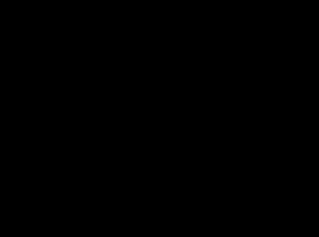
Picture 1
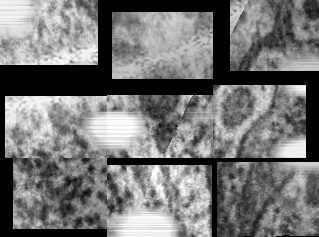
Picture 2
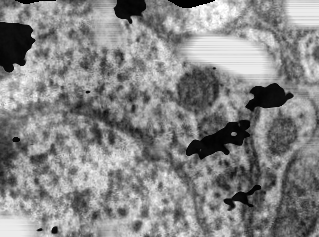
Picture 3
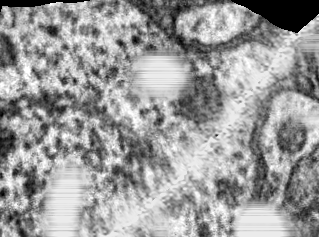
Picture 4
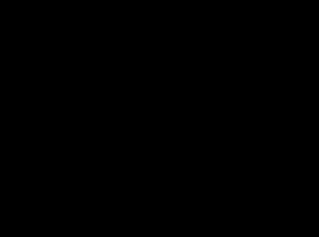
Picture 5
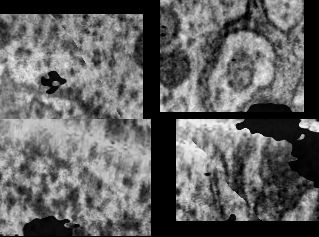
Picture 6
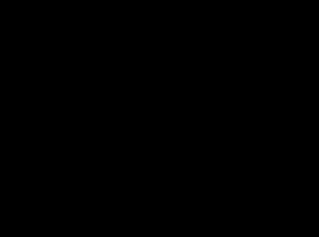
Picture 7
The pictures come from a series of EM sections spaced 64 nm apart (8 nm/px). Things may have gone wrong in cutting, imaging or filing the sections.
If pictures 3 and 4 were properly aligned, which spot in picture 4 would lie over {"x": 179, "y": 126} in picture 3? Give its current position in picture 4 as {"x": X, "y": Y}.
{"x": 178, "y": 134}

